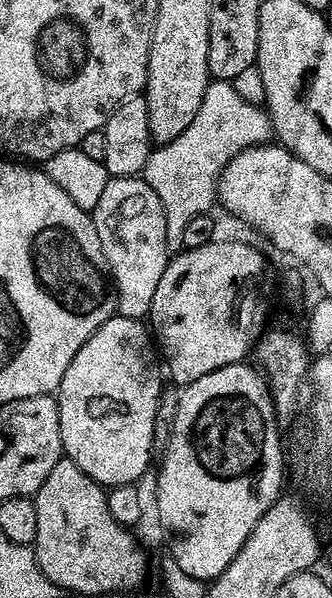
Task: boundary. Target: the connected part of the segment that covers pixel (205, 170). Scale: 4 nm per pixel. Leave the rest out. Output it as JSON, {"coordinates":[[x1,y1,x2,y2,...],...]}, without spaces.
{"coordinates":[[226,79,208,82,197,117,193,117,189,126,173,137,173,141,158,144,141,172,141,178,153,193,157,193,163,206,168,252,184,250,185,225,189,225,193,217,208,214,212,210,210,207,216,206,219,177,225,165,237,157,237,153,266,144,272,135,271,119,266,110,239,96,234,82]]}

